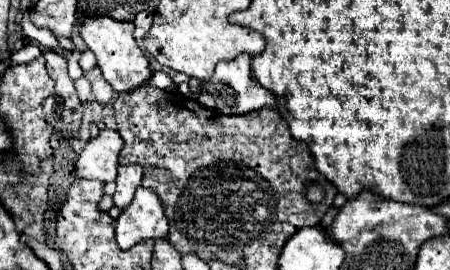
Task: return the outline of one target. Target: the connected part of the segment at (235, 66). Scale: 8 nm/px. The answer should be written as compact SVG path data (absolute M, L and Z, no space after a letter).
M243 53L229 63L219 63L215 75L203 87L217 101L217 111L241 115L261 107L277 107L277 97L261 87L251 73L251 55Z

